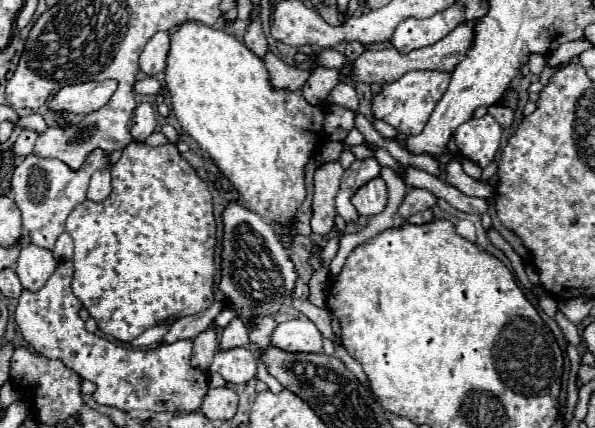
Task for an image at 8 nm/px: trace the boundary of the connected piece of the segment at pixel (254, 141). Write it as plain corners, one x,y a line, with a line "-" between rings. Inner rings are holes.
185,22
171,34
171,50
167,56
165,84
171,94
173,112
181,128
205,150
243,198
243,206
257,212
269,222
287,224
295,218
303,204
305,192
305,164
327,140
323,131
323,106
309,104
301,90
281,90
271,86
269,72
263,60
251,52
243,42
235,40
223,28
215,30
199,22

